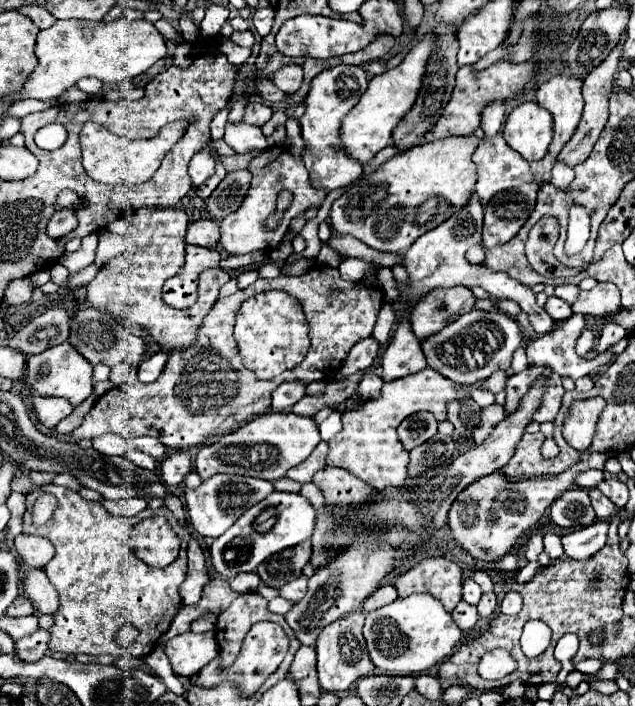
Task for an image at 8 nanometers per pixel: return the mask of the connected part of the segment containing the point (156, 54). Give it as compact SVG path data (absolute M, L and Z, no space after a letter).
M124 17L110 23L104 21L82 21L82 19L64 19L56 21L52 27L38 33L36 57L38 67L24 83L24 89L14 99L40 99L46 103L58 101L60 93L68 91L82 77L96 77L102 83L120 83L132 79L166 55L166 43L158 29L140 19L128 21Z

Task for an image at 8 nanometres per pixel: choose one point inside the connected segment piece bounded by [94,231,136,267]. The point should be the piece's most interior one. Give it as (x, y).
(110, 245)

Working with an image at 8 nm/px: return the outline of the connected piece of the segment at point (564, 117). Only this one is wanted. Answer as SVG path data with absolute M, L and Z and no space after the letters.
M556 75L538 87L538 103L552 113L554 119L554 141L556 155L572 139L584 109L582 81L576 77Z

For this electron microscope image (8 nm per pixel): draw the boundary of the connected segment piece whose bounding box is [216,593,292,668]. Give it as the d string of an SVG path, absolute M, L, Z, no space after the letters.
M244 593L236 601L232 601L232 605L228 609L224 609L218 615L216 639L218 639L220 655L222 655L221 666L228 668L236 661L248 629L258 621L276 621L284 627L286 633L292 633L284 615L270 613L266 605L268 605L268 601L262 595Z

